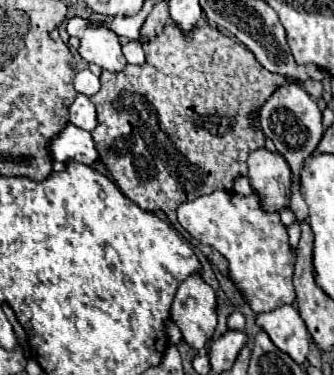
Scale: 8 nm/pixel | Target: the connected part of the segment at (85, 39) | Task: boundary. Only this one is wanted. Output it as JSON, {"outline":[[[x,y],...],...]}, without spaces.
{"outline":[[[80,17],[68,19],[66,29],[70,37],[80,39],[78,53],[82,59],[86,59],[88,63],[96,63],[110,73],[124,71],[126,59],[122,55],[122,45],[112,31],[102,27],[88,27],[88,23]]]}

